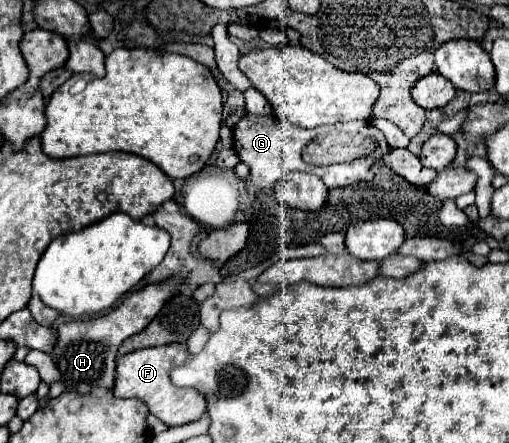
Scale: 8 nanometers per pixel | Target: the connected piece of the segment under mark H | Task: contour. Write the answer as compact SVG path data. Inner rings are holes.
M164 281L164 285L148 285L140 291L134 291L124 297L124 301L112 309L110 313L88 319L88 321L70 321L64 325L58 325L56 329L56 343L52 353L42 351L30 351L26 355L26 363L36 367L42 381L46 385L52 385L56 381L62 381L66 389L74 389L80 395L92 393L92 389L102 387L110 389L114 385L114 361L118 347L124 339L140 333L148 327L148 323L156 317L160 307L176 293L180 281Z

